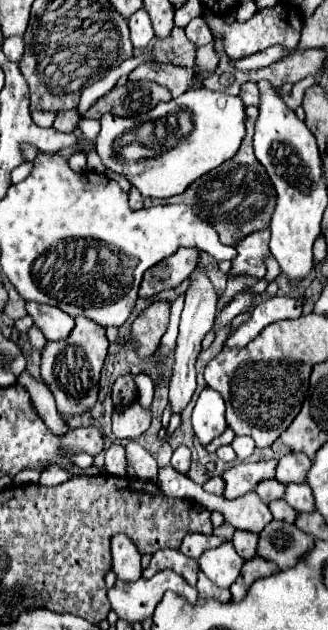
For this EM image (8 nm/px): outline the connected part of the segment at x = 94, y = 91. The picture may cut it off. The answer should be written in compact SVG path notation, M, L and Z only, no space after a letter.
M148 53L140 55L140 57L132 57L128 61L124 61L120 67L116 67L114 71L110 71L108 75L104 75L102 79L90 84L90 86L82 90L83 94L80 98L80 104L76 107L79 113L83 116L86 111L101 97L108 94L115 86L117 80L122 75L128 75L136 65L140 65L142 61L152 59Z

